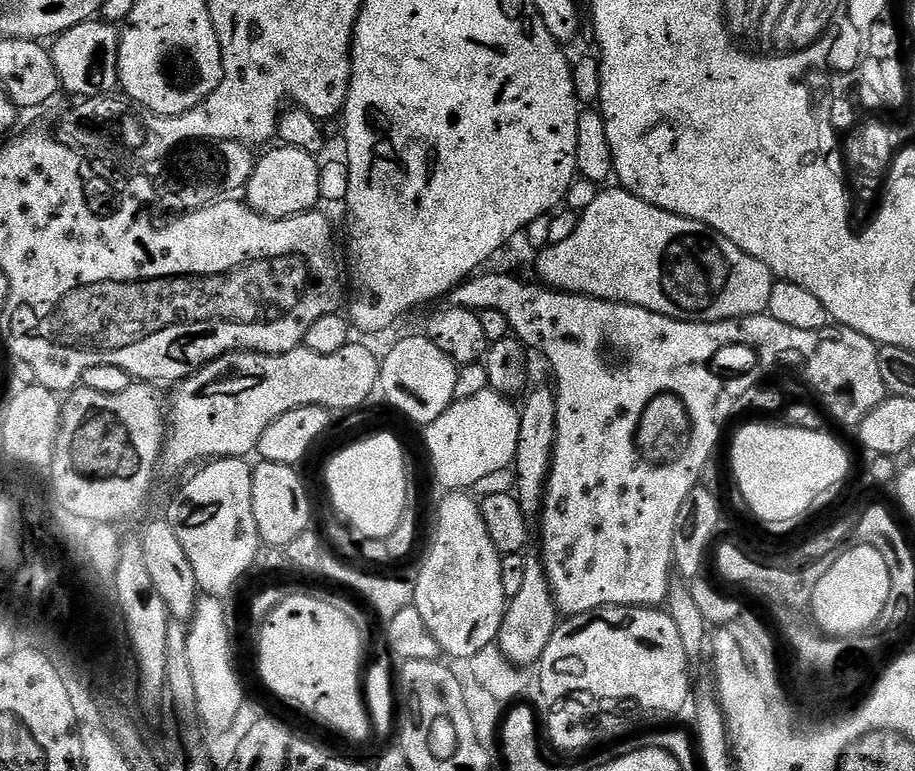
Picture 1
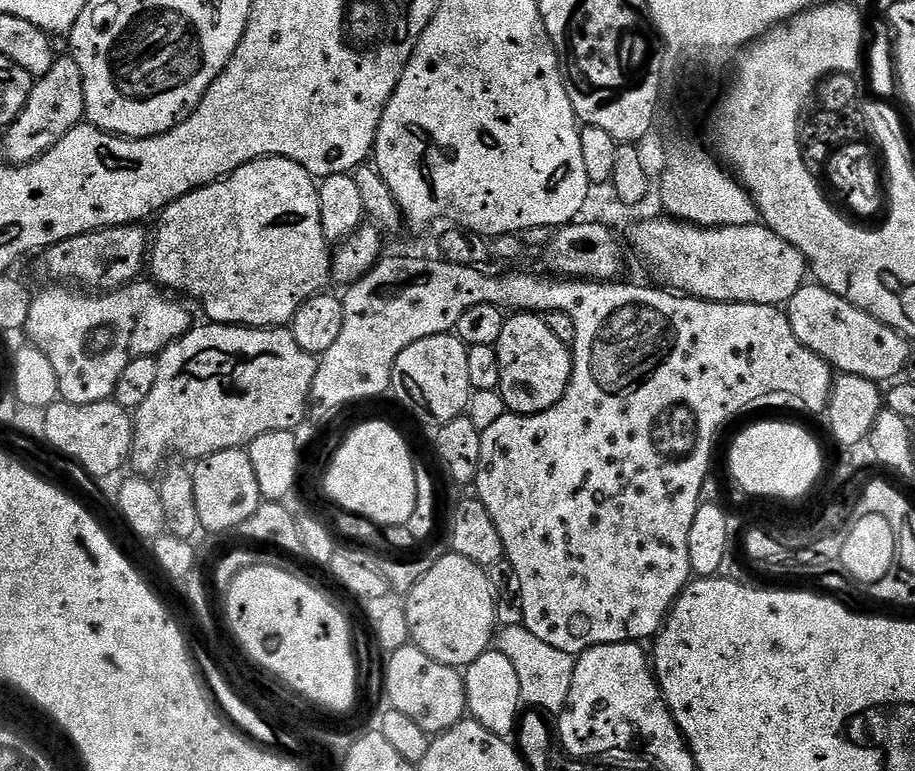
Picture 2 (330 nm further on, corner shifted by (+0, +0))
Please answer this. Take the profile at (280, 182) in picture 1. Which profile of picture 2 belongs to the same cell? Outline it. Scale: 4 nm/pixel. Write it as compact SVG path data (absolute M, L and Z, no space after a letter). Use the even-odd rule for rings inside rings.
M268 156L265 160L255 160L244 164L224 179L216 180L213 184L208 184L204 188L199 188L178 198L159 213L158 219L155 221L155 223L157 222L156 232L154 228L154 235L150 240L150 272L152 268L153 276L151 279L165 289L173 288L176 292L185 292L186 295L193 296L200 303L201 310L208 315L205 317L214 324L238 324L242 328L283 328L291 325L296 311L312 296L321 295L327 289L324 287L330 284L332 275L334 252L322 230L322 214L318 206L319 197L320 190L317 181L305 168L298 166L298 162L290 162L281 156Z

